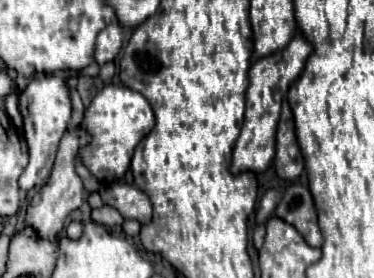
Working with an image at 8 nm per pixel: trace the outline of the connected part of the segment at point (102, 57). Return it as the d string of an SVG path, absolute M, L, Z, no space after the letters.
M118 20L110 22L100 34L98 34L98 40L96 40L96 62L98 64L104 64L108 60L114 60L116 54L120 52L122 48L122 38L124 38L124 28L120 26Z

